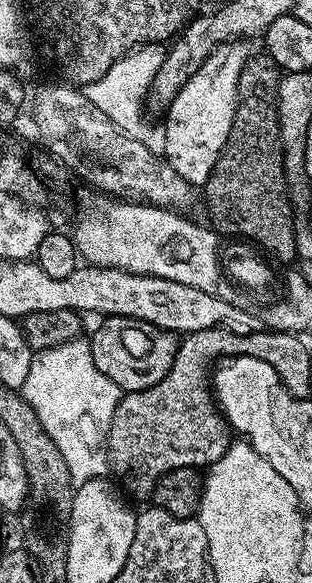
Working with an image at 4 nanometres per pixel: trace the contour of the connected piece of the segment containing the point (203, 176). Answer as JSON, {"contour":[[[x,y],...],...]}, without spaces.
{"contour":[[[253,39],[225,42],[212,52],[204,64],[195,67],[187,82],[177,92],[165,118],[165,157],[176,172],[195,188],[203,187],[230,138],[238,110],[240,72],[258,46]]]}

